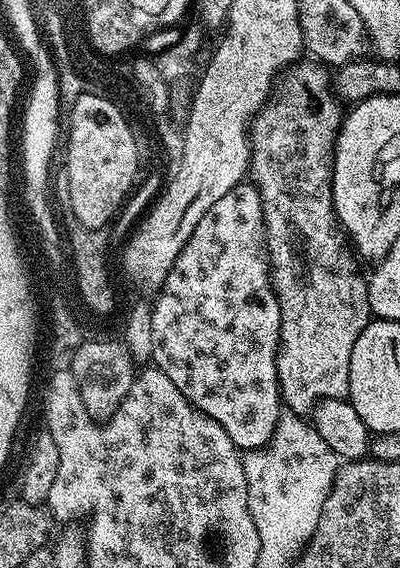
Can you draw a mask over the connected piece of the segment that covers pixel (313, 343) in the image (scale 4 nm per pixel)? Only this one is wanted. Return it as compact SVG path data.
M305 57L285 68L279 79L279 86L269 102L252 116L249 129L249 173L248 178L259 189L263 201L263 221L265 222L265 250L269 256L269 278L273 280L273 292L279 301L281 324L279 325L279 345L277 346L277 384L281 390L281 402L294 415L308 416L323 399L344 399L349 393L351 377L351 349L371 321L369 309L369 284L366 276L357 272L358 256L355 254L346 234L333 214L333 144L337 142L337 132L341 129L343 103L331 86L331 75L322 64Z

